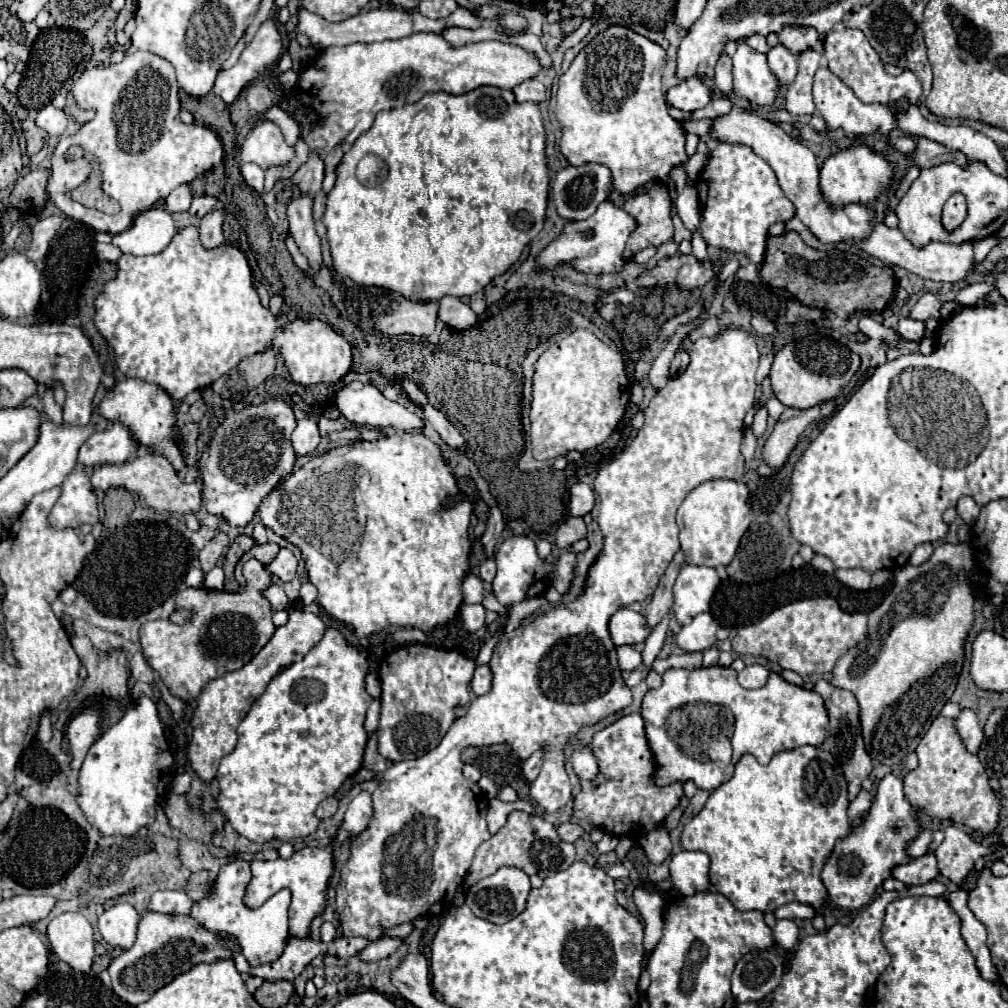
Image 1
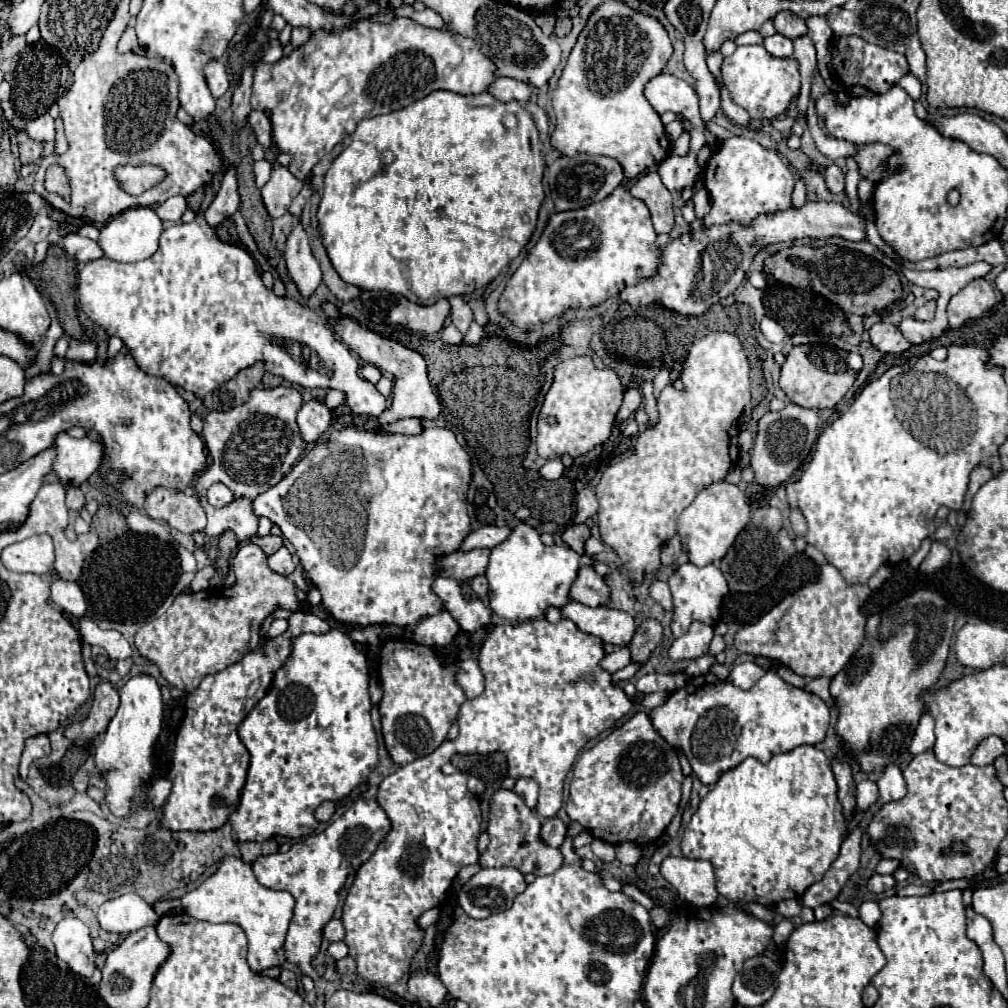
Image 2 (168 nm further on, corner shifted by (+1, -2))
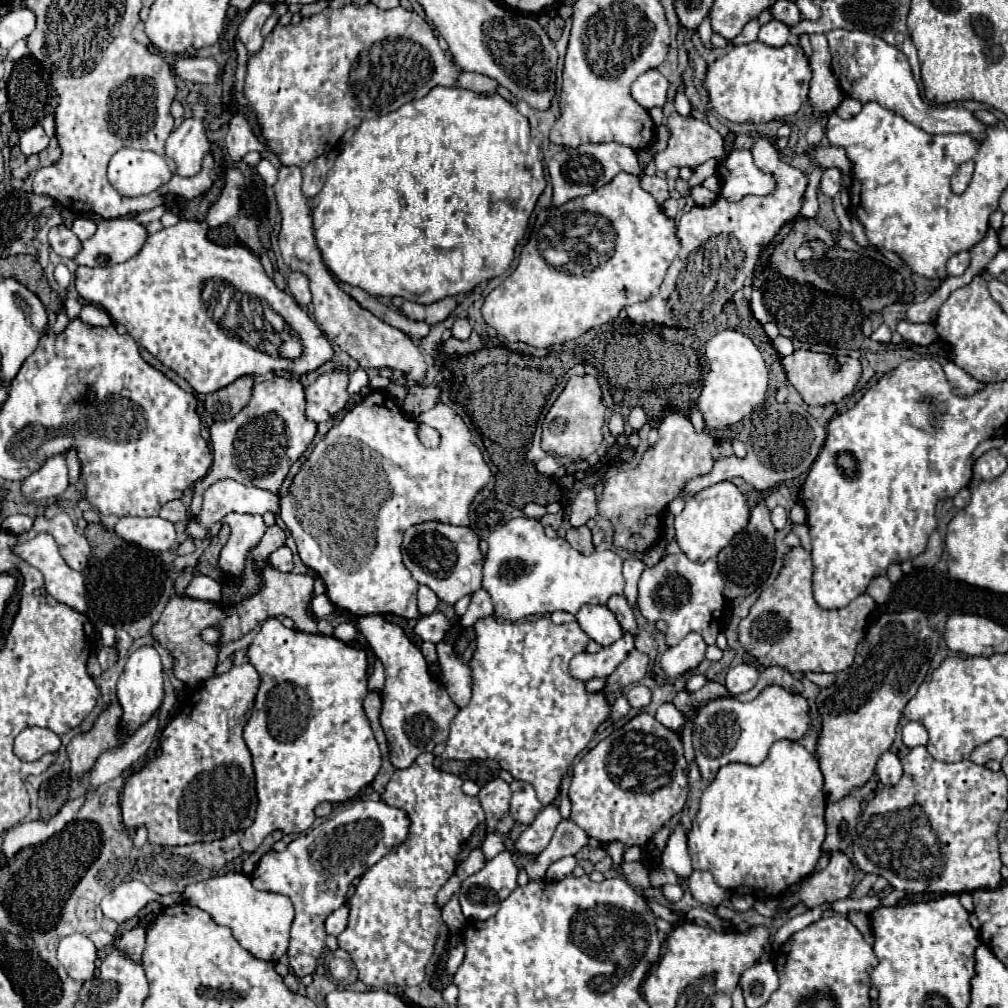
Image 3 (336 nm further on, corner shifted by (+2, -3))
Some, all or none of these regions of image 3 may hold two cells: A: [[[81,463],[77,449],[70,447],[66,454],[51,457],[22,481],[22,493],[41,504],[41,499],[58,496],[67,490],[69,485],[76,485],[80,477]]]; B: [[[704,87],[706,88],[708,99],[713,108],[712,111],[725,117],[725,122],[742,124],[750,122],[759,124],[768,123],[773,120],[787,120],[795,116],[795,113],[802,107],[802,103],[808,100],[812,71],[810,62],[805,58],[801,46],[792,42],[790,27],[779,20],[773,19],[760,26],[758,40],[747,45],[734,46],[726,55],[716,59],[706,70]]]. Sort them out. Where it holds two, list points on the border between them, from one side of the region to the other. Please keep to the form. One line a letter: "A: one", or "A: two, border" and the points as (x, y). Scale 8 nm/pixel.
A: two, border (64, 454), (67, 469), (70, 483)
B: two, border (758, 40), (775, 47), (791, 42)

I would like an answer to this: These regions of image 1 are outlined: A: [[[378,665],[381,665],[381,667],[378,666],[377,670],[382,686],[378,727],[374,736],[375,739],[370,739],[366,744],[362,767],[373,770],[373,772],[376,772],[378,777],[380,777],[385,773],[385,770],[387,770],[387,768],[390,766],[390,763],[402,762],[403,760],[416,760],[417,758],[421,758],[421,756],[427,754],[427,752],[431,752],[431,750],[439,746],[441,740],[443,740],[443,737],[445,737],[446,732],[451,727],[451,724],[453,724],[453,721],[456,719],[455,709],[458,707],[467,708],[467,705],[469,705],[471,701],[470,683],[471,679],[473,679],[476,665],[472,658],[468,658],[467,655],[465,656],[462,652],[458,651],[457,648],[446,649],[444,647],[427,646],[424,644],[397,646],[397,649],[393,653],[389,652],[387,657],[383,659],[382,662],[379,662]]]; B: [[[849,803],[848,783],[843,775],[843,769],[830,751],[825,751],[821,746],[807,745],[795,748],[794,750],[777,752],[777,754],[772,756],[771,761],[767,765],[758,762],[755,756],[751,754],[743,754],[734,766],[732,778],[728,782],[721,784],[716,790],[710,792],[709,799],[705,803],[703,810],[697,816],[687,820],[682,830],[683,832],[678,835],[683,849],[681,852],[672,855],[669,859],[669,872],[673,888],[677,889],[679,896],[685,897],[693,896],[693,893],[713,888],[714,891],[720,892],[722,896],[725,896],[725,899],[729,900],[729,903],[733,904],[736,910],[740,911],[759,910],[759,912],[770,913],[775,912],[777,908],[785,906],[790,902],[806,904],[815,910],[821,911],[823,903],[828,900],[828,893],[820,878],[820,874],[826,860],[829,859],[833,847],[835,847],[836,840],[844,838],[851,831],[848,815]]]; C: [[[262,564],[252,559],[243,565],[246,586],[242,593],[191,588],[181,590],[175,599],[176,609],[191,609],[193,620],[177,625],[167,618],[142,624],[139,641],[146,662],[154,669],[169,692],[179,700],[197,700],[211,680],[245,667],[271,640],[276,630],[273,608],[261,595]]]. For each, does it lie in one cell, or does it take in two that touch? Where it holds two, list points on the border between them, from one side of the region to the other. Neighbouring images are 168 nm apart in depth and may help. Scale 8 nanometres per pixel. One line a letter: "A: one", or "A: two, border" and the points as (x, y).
A: two, border (374, 739), (377, 741), (376, 749), (378, 752), (390, 762)
B: two, border (683, 849), (700, 850), (709, 858), (708, 877), (711, 887)
C: one

